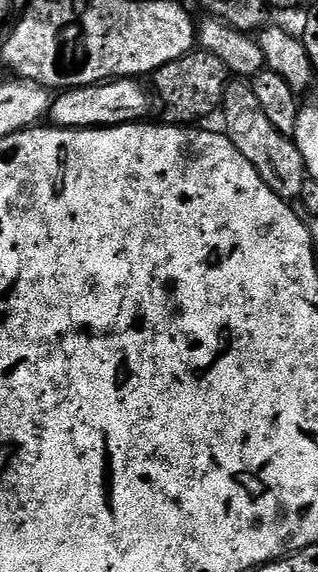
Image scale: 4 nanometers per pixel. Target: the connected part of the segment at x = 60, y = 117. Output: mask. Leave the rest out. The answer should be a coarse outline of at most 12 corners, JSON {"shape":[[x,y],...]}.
{"shape":[[137,79],[66,89],[47,118],[59,129],[136,125],[155,109]]}

